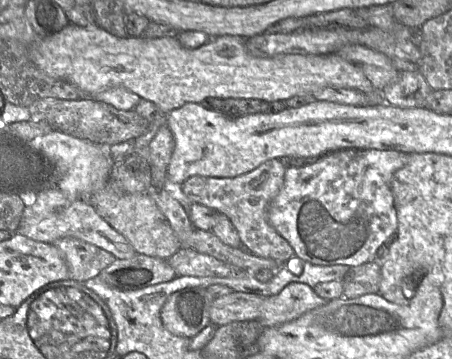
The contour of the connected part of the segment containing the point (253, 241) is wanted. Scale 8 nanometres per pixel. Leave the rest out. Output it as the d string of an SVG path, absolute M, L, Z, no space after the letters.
M271 159L254 170L234 178L192 176L181 185L183 193L191 202L227 216L240 236L242 247L248 252L277 262L287 262L294 257L294 250L268 220L270 203L283 187L285 172L284 160Z

